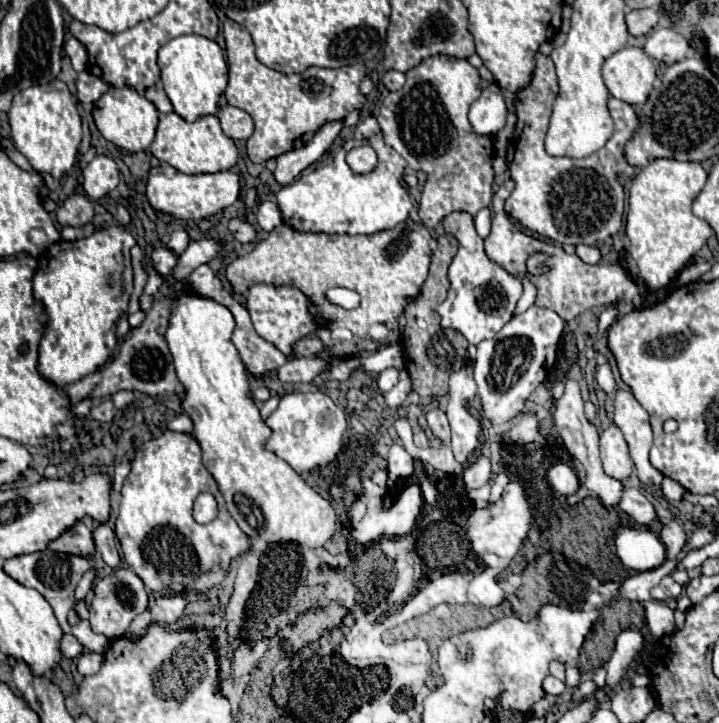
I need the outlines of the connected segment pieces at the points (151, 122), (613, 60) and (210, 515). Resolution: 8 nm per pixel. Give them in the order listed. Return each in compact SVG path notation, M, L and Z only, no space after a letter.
M110 87L94 103L92 117L94 117L94 123L100 131L100 135L120 149L126 149L132 153L146 151L150 147L150 143L154 141L154 133L156 133L156 125L158 125L158 111L146 97L138 95L138 91L132 87L122 87L122 89Z
M624 47L604 61L602 77L612 97L644 105L656 81L656 67L640 47Z
M200 493L194 501L194 519L198 523L210 523L218 515L218 505L212 493Z

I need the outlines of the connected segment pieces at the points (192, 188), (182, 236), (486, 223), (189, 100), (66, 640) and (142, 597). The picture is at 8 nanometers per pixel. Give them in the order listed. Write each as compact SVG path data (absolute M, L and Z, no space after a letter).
M160 163L148 171L146 179L146 197L154 211L172 215L176 219L206 219L212 215L222 213L230 207L240 195L240 179L232 171L220 173L206 173L206 175L184 175L170 167L168 163Z
M174 231L166 243L166 247L174 253L174 255L182 255L184 249L188 247L188 233L186 231Z
M480 209L480 211L476 213L474 223L476 223L478 235L480 235L480 237L486 237L486 235L490 233L490 209Z
M180 35L160 47L158 67L162 71L164 91L174 111L182 119L196 121L204 115L214 115L218 111L220 95L224 93L228 83L228 65L216 41L210 41L202 35Z
M64 635L60 641L60 651L62 655L66 655L68 659L76 659L82 653L82 645L72 637L72 635Z
M118 567L116 571L110 571L94 585L94 599L90 603L90 625L94 633L102 633L106 637L122 637L130 623L144 613L148 607L148 593L144 589L142 579L132 571Z

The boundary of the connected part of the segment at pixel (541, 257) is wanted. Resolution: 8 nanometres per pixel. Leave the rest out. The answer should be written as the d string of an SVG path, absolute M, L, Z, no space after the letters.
M534 253L530 259L528 259L528 271L530 273L542 273L542 271L546 271L546 267L544 267L544 261L546 261L548 257L544 255L544 253Z

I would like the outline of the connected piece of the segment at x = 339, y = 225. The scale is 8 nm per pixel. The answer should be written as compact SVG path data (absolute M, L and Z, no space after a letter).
M382 133L370 137L366 143L378 153L378 167L372 173L354 175L344 161L346 149L336 155L334 165L327 167L325 153L316 165L314 163L302 171L294 183L278 191L276 197L282 221L296 231L328 235L370 235L406 221L412 211L412 201L400 183L406 167L404 159L384 143Z

